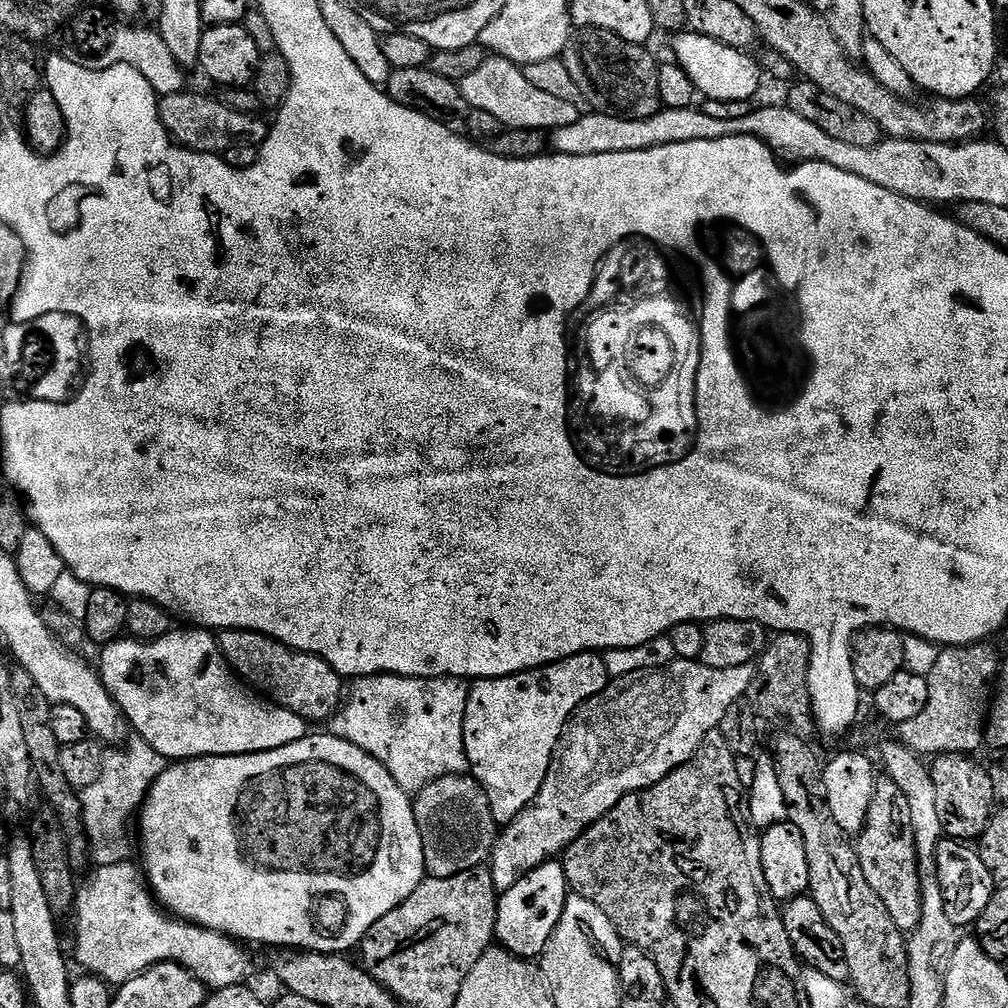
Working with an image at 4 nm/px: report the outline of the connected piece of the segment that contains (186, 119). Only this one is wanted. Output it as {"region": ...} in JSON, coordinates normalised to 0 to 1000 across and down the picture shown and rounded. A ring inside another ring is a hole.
{"region":[[[184,89],[177,93],[158,96],[159,120],[168,135],[181,147],[190,151],[212,151],[221,153],[230,144],[261,144],[268,130],[267,124],[257,119],[258,115],[234,111],[227,107],[221,98],[210,95],[197,95],[194,91]]]}

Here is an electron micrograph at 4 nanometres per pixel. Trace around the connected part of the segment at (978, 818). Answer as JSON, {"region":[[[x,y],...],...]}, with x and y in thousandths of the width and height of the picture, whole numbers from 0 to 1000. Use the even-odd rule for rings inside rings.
{"region":[[[941,746],[928,751],[924,755],[923,765],[927,776],[927,788],[931,788],[931,812],[935,812],[935,823],[938,830],[953,835],[971,834],[973,827],[984,813],[984,808],[990,798],[988,774],[972,758],[967,758],[965,751],[951,746]]]}

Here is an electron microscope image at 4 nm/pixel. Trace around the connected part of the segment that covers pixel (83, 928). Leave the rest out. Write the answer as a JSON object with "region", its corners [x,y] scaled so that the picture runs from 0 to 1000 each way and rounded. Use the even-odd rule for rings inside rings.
{"region":[[[123,857],[120,861],[103,861],[95,865],[75,886],[73,910],[75,909],[75,952],[83,959],[84,965],[98,968],[111,978],[125,975],[129,970],[138,968],[155,956],[168,954],[179,956],[190,965],[203,980],[232,980],[243,975],[250,964],[250,952],[246,949],[247,941],[231,930],[223,929],[207,921],[198,921],[186,913],[177,913],[160,901],[149,884],[146,872],[138,860]]]}

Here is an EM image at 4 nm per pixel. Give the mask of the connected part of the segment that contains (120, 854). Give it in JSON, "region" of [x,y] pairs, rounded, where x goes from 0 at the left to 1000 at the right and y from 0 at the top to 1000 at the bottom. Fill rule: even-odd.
{"region":[[[138,732],[128,733],[122,739],[123,746],[111,744],[104,749],[101,772],[93,780],[78,787],[81,812],[90,838],[90,852],[99,857],[119,857],[133,845],[133,837],[123,833],[127,829],[127,816],[132,816],[142,797],[147,792],[151,777],[163,767],[165,751],[157,748],[148,738]]]}

